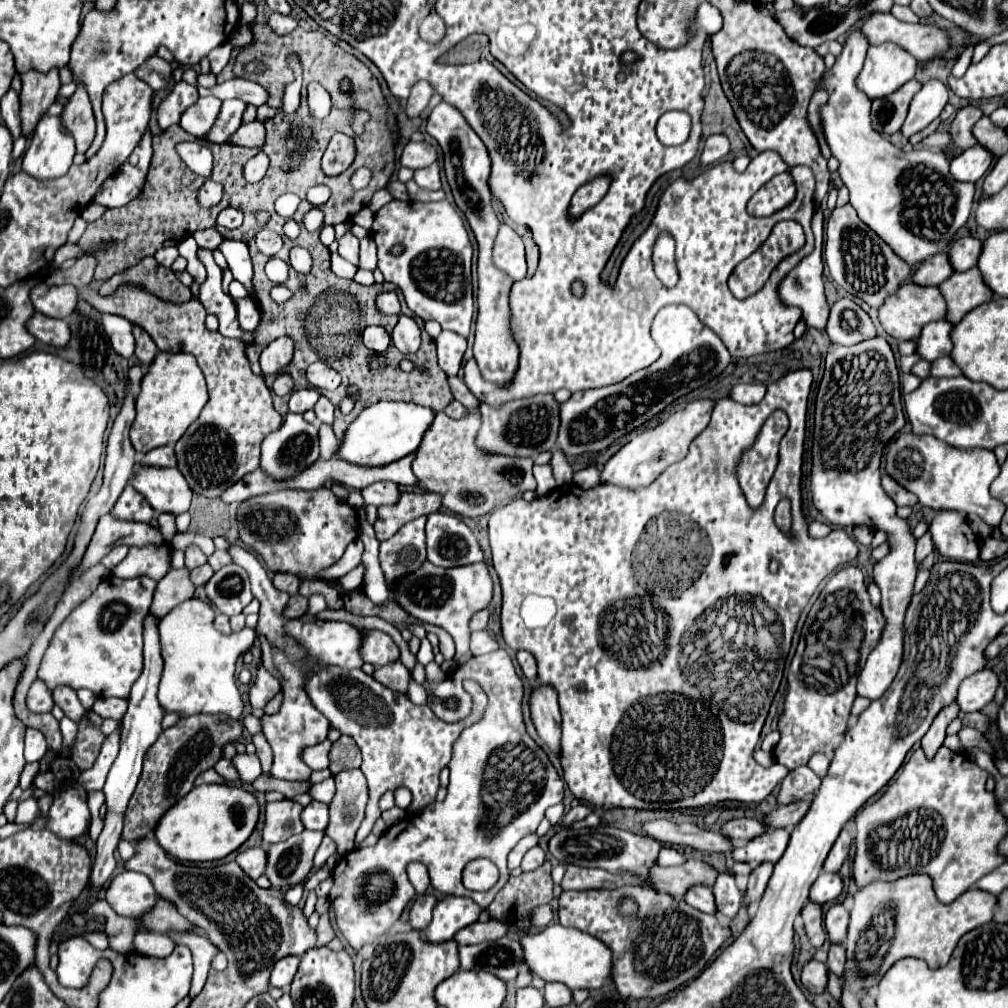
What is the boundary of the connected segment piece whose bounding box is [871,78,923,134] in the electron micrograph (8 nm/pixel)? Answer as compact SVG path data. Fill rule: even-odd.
M913 78L907 84L903 84L899 90L895 90L893 94L887 94L885 98L875 98L873 108L871 108L873 128L885 134L897 132L907 116L911 98L915 96L915 92L921 90L921 86L923 84L917 78Z

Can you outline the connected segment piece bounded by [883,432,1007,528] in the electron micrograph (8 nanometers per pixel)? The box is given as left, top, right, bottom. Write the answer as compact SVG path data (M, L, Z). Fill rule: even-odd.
M899 432L885 448L885 470L903 488L917 494L919 502L933 510L955 510L981 516L989 526L997 528L1005 504L991 496L991 482L999 476L999 464L993 450L983 448L953 448L931 436L913 436L911 432ZM933 470L933 480L931 480Z

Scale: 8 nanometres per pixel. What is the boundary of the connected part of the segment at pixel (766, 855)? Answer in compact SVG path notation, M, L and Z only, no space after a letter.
M769 830L753 840L749 840L745 846L739 846L731 852L735 862L747 862L747 864L761 864L761 862L777 862L789 842L789 832L787 830Z

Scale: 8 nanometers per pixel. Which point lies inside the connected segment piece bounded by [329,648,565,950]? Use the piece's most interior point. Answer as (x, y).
(489, 807)

